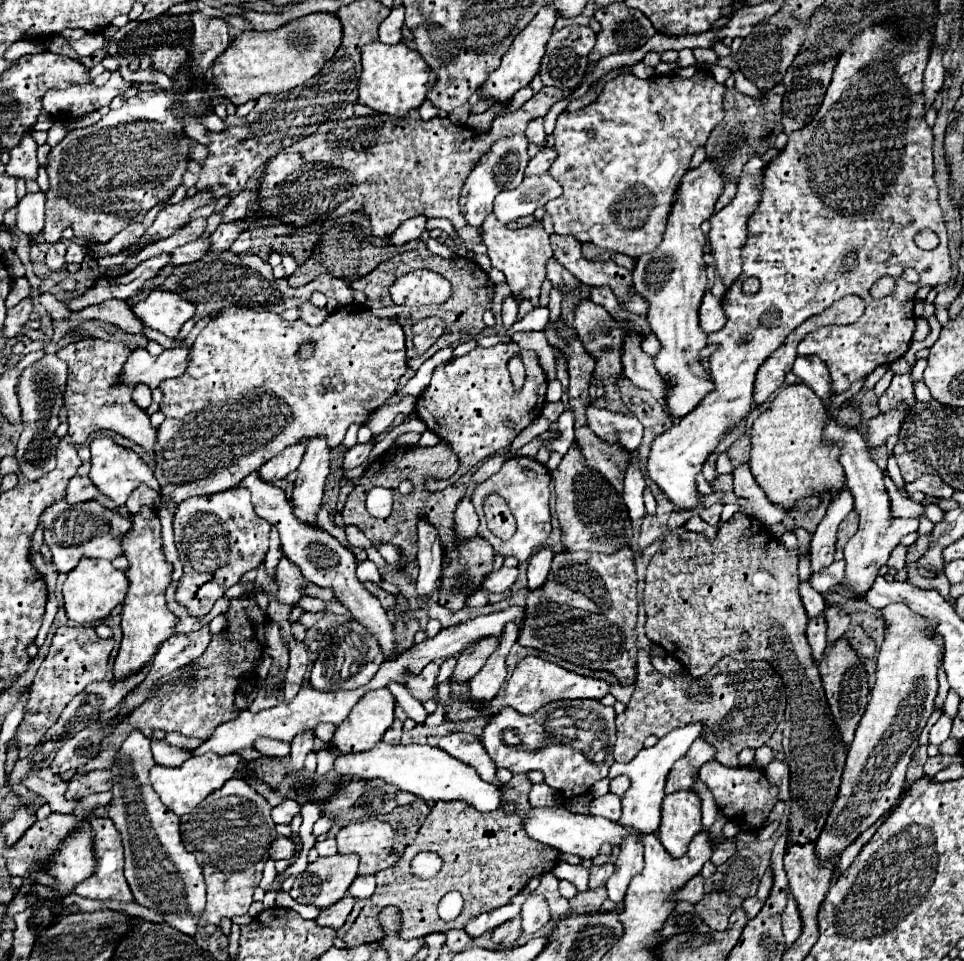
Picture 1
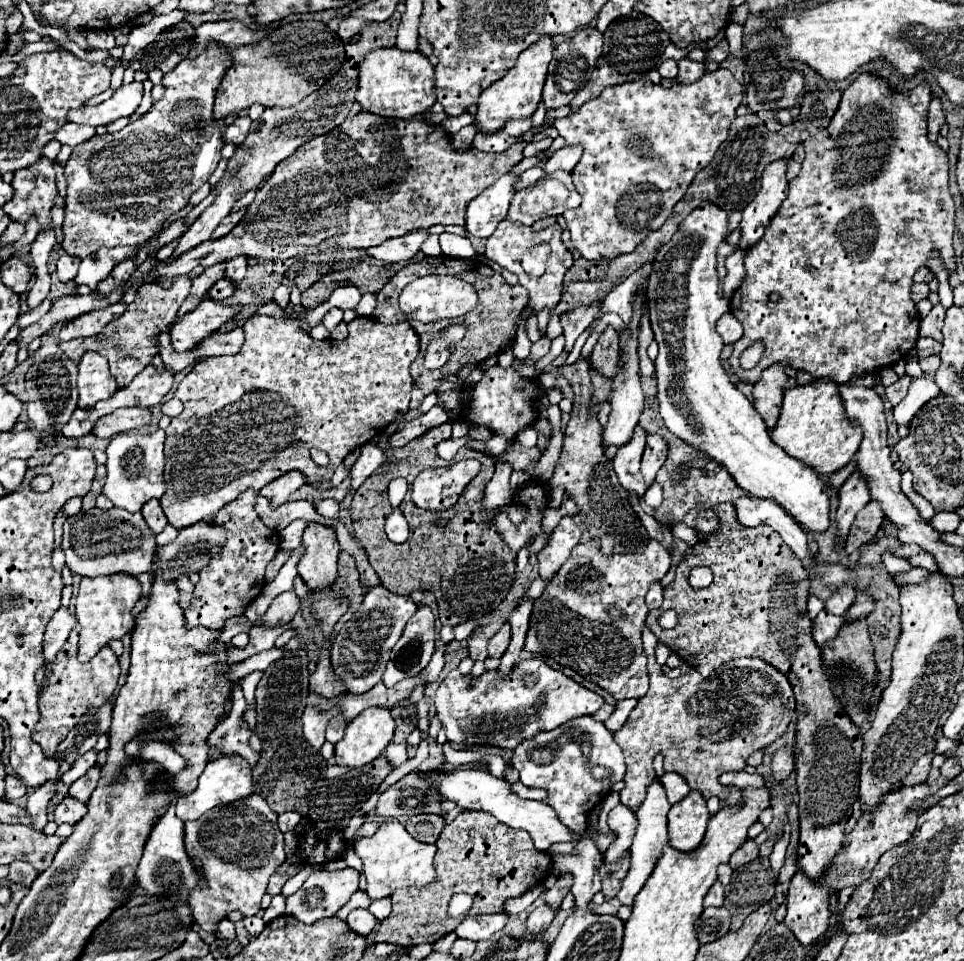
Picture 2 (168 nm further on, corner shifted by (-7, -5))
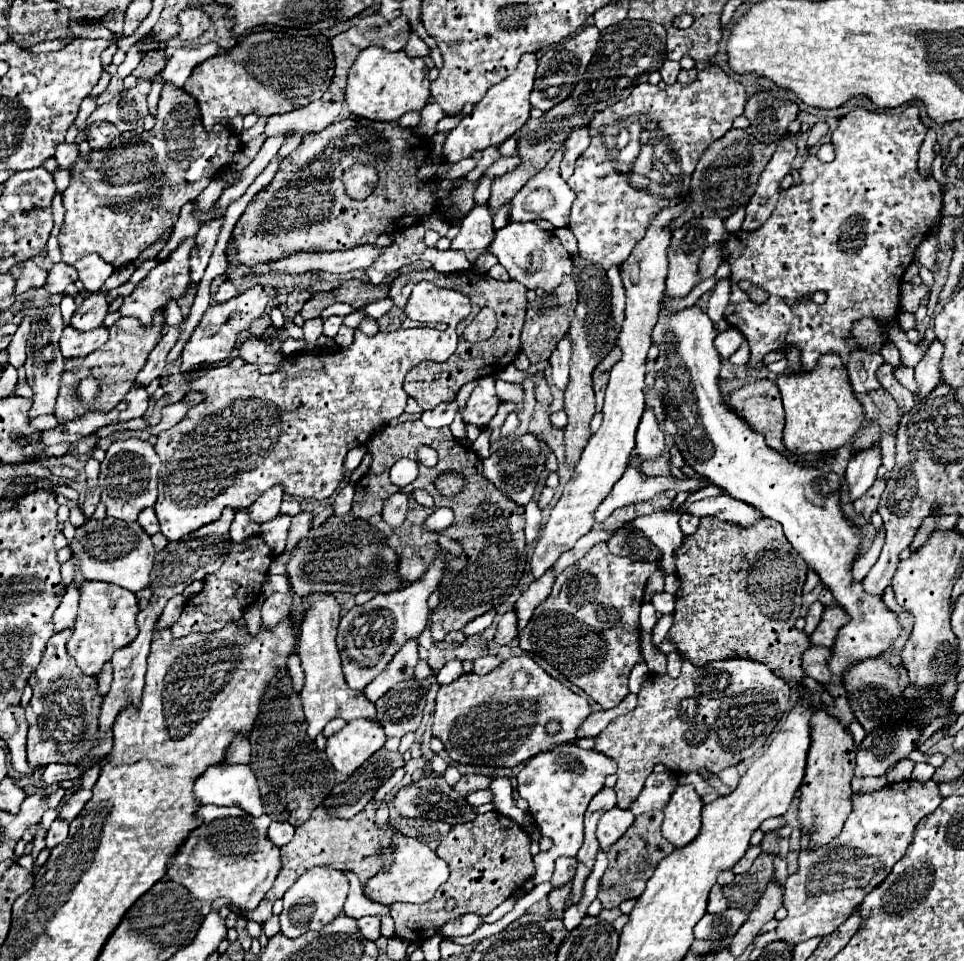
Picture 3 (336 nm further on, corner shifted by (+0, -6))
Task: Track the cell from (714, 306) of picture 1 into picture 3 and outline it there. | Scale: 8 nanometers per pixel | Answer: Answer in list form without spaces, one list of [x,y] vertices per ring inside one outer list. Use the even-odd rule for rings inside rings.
[[[730,328],[730,330],[726,330],[726,332],[720,332],[720,334],[716,336],[714,344],[716,344],[716,350],[720,352],[722,358],[730,358],[730,356],[740,348],[740,344],[742,344],[742,334],[740,334],[738,330]]]

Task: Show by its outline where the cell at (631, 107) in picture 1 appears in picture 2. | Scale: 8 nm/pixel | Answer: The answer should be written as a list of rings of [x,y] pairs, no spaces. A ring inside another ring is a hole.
[[[717,69],[689,85],[677,83],[669,89],[651,83],[649,79],[607,87],[599,97],[583,103],[575,113],[553,121],[553,127],[557,127],[567,145],[583,147],[583,155],[571,171],[583,201],[577,209],[563,213],[571,231],[571,243],[581,257],[613,259],[621,253],[631,253],[645,241],[647,233],[659,229],[671,215],[677,201],[685,195],[693,177],[711,163],[715,151],[727,139],[731,121],[735,119],[735,109],[741,101],[741,83],[735,81],[729,69]]]

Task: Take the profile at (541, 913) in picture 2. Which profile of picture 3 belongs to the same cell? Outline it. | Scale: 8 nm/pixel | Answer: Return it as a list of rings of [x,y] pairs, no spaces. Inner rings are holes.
[[[568,882],[568,884],[562,886],[562,888],[554,888],[554,890],[550,892],[548,902],[550,902],[550,908],[552,908],[552,910],[560,912],[560,910],[566,908],[566,902],[568,902],[568,890],[570,890],[570,888],[572,888],[572,882]]]

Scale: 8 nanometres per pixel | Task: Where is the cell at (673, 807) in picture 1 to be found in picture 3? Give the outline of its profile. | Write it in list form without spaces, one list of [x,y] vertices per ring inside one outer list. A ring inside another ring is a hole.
[[[678,786],[664,808],[662,834],[676,848],[690,844],[700,832],[702,800],[694,786]]]

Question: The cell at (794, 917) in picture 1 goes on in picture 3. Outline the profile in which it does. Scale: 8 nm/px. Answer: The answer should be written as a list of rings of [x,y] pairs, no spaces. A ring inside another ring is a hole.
[[[908,780],[872,794],[854,792],[850,800],[852,812],[836,840],[812,850],[810,838],[802,836],[800,868],[784,884],[784,908],[788,916],[776,928],[778,938],[788,944],[800,944],[814,936],[824,938],[846,922],[860,906],[860,900],[884,882],[892,866],[906,854],[916,824],[940,806],[942,796],[934,780],[924,784]]]

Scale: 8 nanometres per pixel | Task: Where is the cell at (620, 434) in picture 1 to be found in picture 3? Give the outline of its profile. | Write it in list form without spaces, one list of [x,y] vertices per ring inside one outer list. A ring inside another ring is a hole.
[[[636,454],[630,456],[630,464],[624,472],[624,476],[616,482],[614,490],[610,492],[610,496],[602,502],[602,506],[596,510],[596,522],[604,522],[616,508],[628,506],[628,504],[636,504],[642,500],[650,500],[652,496],[666,492],[666,490],[676,490],[676,492],[698,492],[700,484],[708,484],[700,478],[664,478],[664,476],[656,476],[656,478],[648,478],[640,472],[640,458]]]

